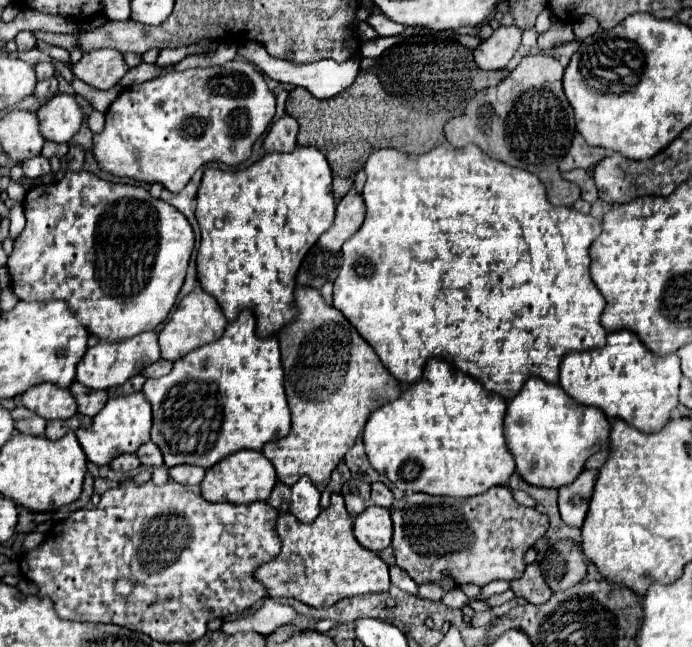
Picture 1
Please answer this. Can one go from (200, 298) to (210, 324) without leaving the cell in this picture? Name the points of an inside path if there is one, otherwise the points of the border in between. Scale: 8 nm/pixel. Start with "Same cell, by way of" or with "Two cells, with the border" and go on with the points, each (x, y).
Same cell, by way of (207, 301)

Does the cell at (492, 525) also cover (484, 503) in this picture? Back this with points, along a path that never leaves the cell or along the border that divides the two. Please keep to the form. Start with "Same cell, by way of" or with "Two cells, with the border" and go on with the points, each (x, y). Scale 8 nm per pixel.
Same cell, by way of (491, 525)

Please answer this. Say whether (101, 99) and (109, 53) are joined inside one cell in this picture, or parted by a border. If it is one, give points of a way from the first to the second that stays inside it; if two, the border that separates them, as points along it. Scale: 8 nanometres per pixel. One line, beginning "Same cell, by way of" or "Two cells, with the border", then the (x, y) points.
Two cells, with the border (75, 77), (85, 82), (85, 84), (88, 84), (93, 88), (97, 88), (97, 90), (109, 90), (109, 88), (114, 88), (116, 85), (118, 85)

